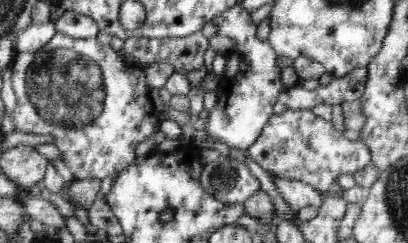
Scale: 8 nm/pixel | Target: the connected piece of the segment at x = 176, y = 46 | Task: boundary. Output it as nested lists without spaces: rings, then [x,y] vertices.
[[[195,32],[195,34],[186,38],[127,38],[124,45],[125,54],[133,55],[137,62],[144,67],[154,63],[171,64],[174,71],[190,81],[191,87],[201,84],[206,76],[211,74],[204,64],[205,52],[208,48],[210,48],[209,40],[203,36],[202,32]]]

